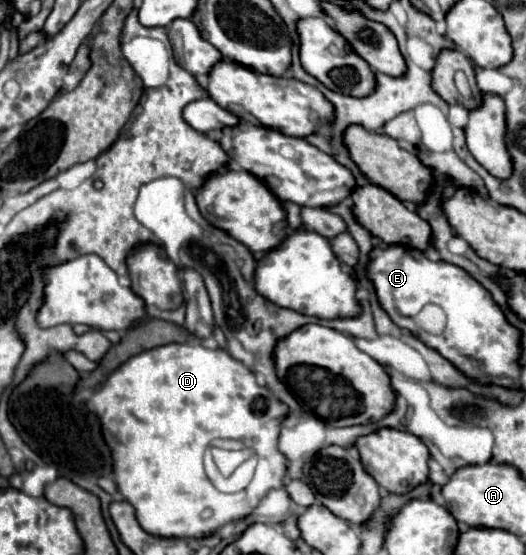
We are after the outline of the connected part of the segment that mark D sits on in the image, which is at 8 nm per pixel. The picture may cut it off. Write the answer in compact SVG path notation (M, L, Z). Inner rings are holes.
M169 343L163 347L155 347L149 351L143 351L135 357L131 357L127 363L123 363L117 371L113 371L107 379L107 383L93 393L93 397L89 399L89 409L93 409L93 413L97 413L101 417L101 425L103 425L103 433L105 433L105 441L109 441L109 447L113 449L113 459L115 459L115 477L117 477L117 487L121 491L121 495L135 507L137 513L137 521L139 525L151 533L151 535L159 535L159 537L177 537L177 539L201 539L201 537L209 537L213 535L213 531L217 531L219 527L245 519L259 503L261 499L271 491L271 489L279 489L283 487L283 477L287 473L287 459L285 455L279 451L277 447L277 439L281 433L281 421L287 417L287 405L283 401L279 401L267 387L261 387L255 381L255 373L249 371L241 361L233 359L225 349L207 349L201 343ZM213 439L239 439L249 447L251 455L257 455L259 463L255 469L255 477L249 483L249 487L245 487L239 493L221 493L213 487L213 483L209 483L205 469L203 469L203 453L205 449L211 445Z

